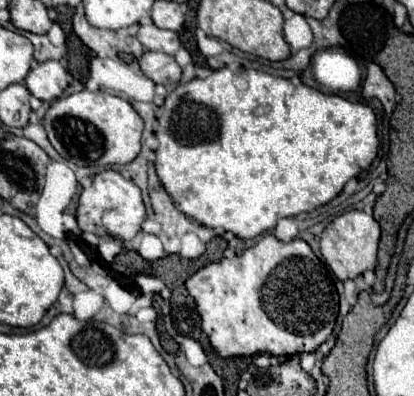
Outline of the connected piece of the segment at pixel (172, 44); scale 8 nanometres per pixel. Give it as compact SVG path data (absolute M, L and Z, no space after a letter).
M154 23L152 25L142 25L138 31L138 39L144 45L144 49L148 51L162 51L168 55L174 55L182 43L176 31L168 31L168 29L160 29Z

